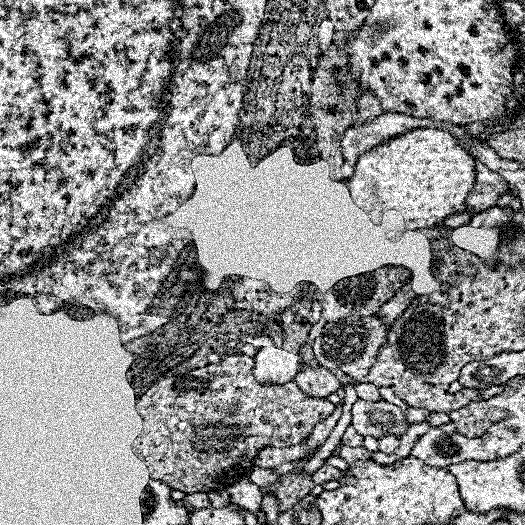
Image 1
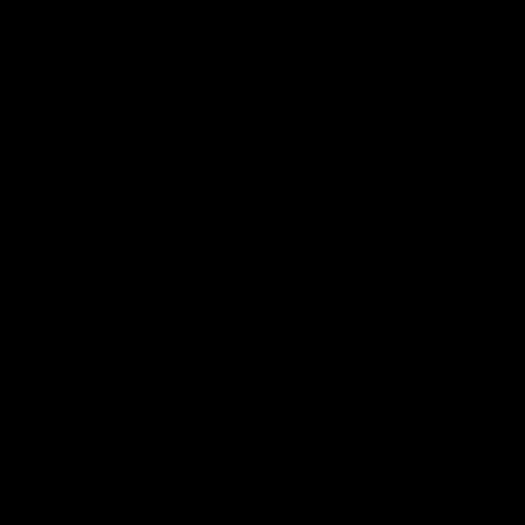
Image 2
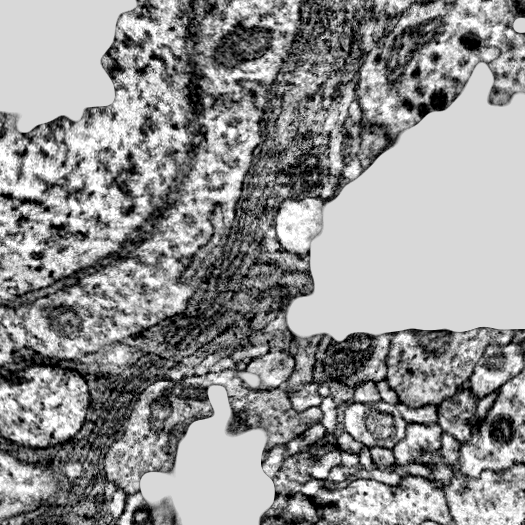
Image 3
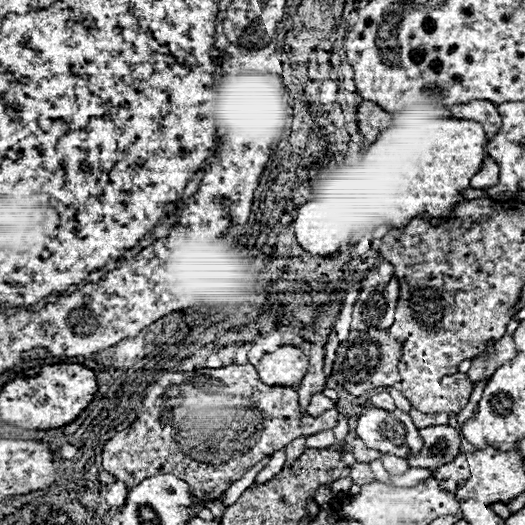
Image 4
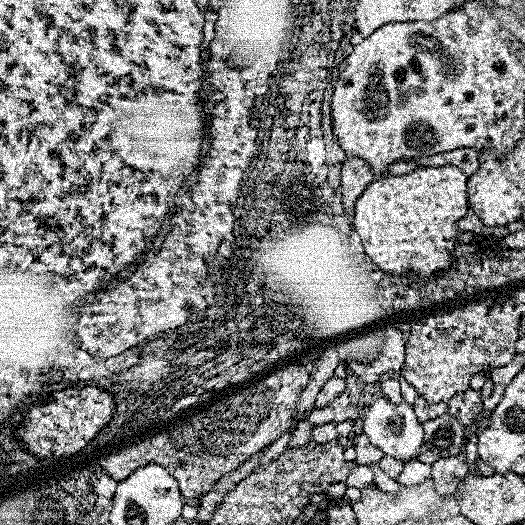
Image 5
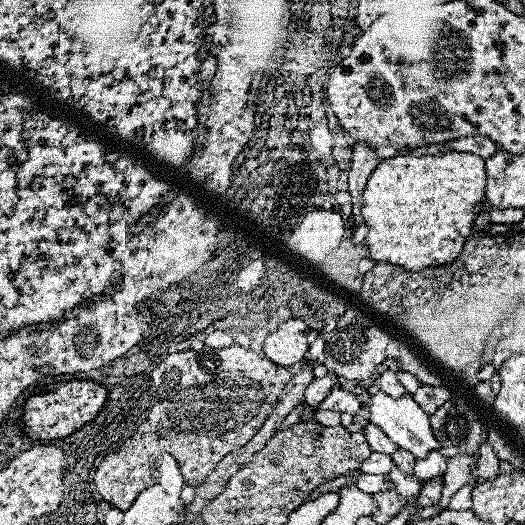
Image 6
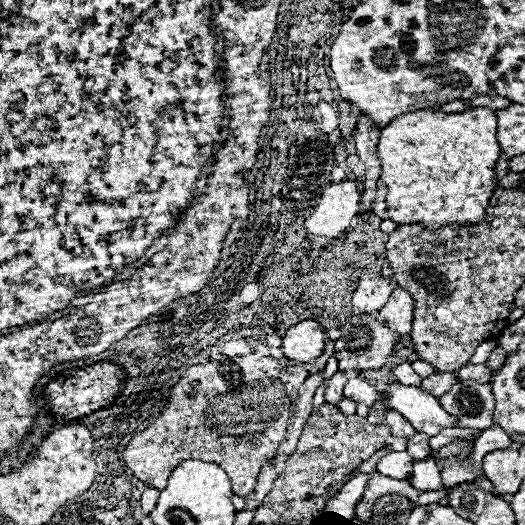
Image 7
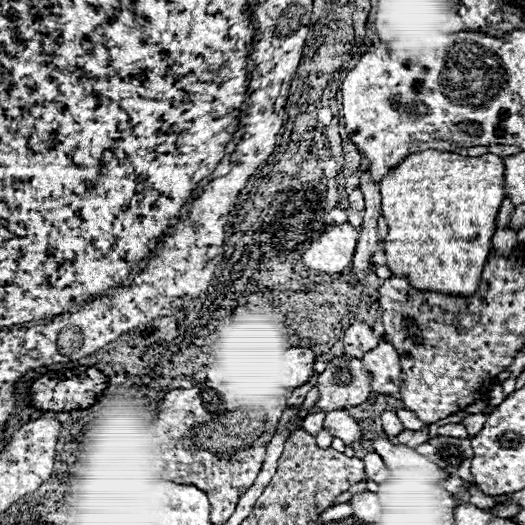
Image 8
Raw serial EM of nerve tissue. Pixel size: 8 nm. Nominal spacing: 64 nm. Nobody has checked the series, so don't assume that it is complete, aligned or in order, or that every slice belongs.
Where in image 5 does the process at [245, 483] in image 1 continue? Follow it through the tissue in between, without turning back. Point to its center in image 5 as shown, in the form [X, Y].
[277, 449]

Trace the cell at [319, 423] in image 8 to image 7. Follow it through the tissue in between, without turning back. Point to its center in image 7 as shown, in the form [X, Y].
[334, 393]

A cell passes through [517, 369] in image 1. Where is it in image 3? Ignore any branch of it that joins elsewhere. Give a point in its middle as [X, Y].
[498, 363]

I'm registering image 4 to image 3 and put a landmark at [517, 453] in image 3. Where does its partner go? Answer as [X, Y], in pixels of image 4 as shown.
[517, 423]

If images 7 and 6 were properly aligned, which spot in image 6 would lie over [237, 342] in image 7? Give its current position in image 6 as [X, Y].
[225, 337]

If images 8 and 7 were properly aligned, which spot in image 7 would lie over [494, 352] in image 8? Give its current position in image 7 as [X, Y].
[510, 273]

